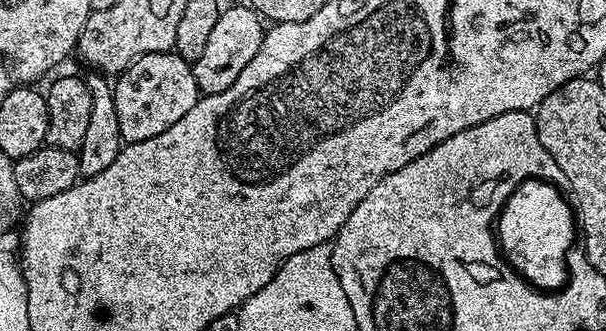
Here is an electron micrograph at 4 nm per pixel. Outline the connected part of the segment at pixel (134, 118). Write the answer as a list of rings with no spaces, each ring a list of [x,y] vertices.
[[[173,51],[144,54],[117,74],[113,86],[116,120],[120,122],[120,135],[126,143],[164,135],[172,123],[184,119],[184,115],[196,107],[200,96],[191,62]]]

